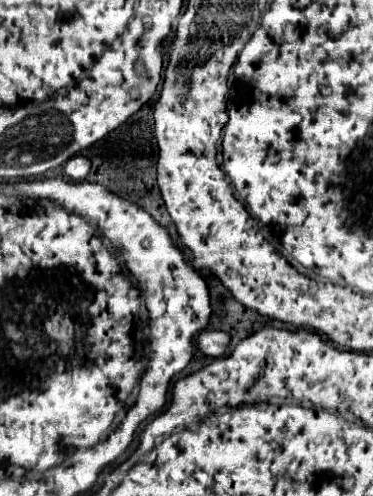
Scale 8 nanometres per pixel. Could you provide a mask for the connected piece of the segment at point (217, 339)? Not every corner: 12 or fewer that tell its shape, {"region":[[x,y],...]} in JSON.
{"region":[[204,330],[196,344],[202,354],[226,354],[230,336],[220,330]]}

